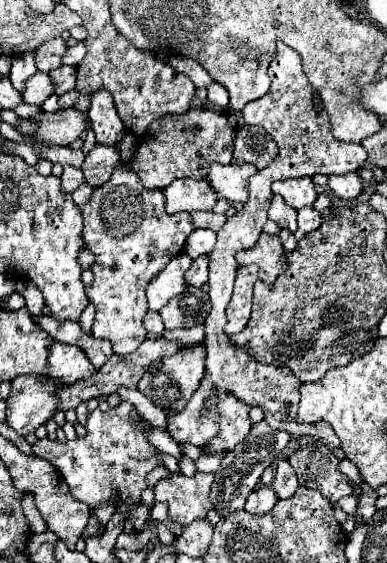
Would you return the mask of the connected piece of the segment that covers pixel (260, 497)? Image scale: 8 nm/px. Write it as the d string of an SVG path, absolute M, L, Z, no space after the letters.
M261 484L249 494L245 510L251 514L267 514L275 506L275 502L277 502L277 494L273 492L273 488Z

